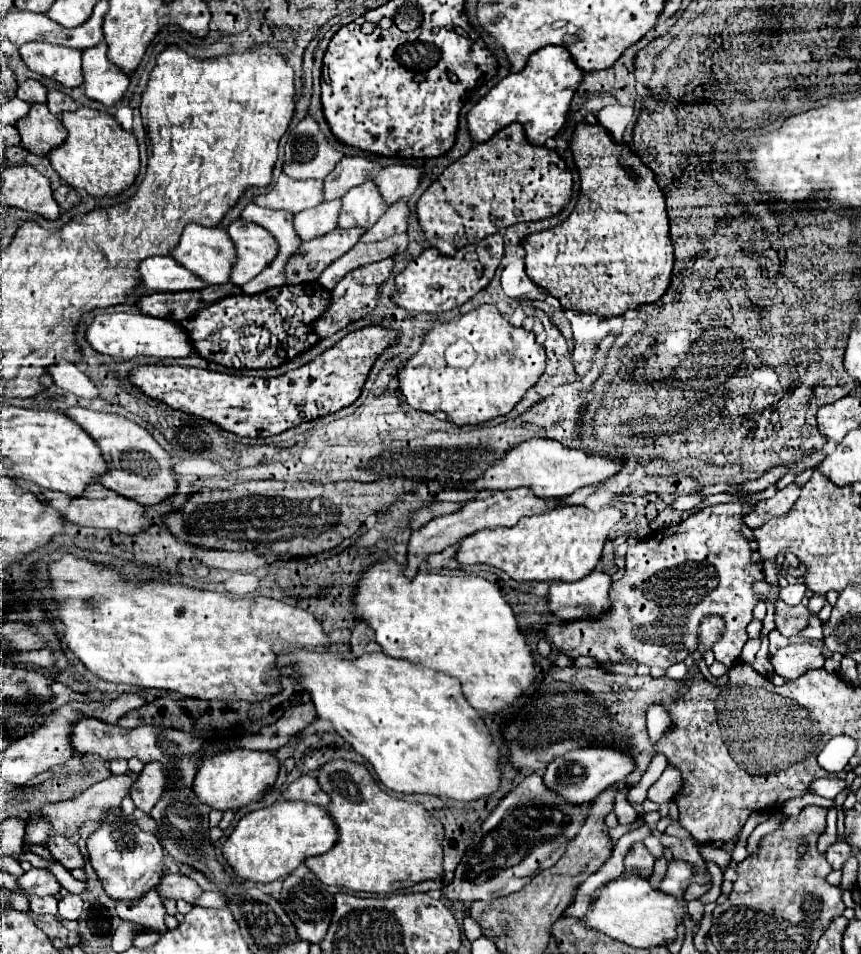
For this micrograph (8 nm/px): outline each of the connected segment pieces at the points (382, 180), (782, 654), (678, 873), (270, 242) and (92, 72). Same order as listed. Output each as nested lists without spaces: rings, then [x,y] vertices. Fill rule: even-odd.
[[[391,164],[391,166],[385,166],[381,174],[373,178],[373,182],[375,186],[379,186],[379,194],[383,196],[383,200],[387,204],[393,204],[413,194],[415,188],[419,186],[419,178],[421,178],[419,168],[413,168],[407,164]]]
[[[801,642],[801,644],[789,644],[785,648],[779,648],[775,656],[771,656],[771,664],[781,678],[795,680],[807,670],[823,668],[825,656],[821,654],[819,646],[811,642]]]
[[[671,860],[669,866],[667,866],[667,874],[663,878],[663,882],[659,884],[659,888],[667,894],[673,894],[677,898],[677,902],[682,907],[686,907],[687,900],[684,898],[685,890],[691,882],[705,882],[705,880],[711,880],[709,874],[705,878],[695,878],[695,872],[693,872],[693,866],[683,862],[683,860]]]
[[[235,220],[225,228],[225,232],[229,234],[237,252],[237,260],[229,274],[231,284],[241,286],[249,282],[277,254],[277,242],[273,240],[273,236],[253,222]]]
[[[101,42],[83,52],[83,88],[85,94],[105,106],[121,100],[129,86],[129,74],[107,62],[107,44]]]

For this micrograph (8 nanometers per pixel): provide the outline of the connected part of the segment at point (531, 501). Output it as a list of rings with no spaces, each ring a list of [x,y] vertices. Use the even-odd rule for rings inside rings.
[[[517,488],[517,490],[507,490],[507,492],[491,492],[487,498],[483,500],[473,500],[473,502],[465,502],[463,508],[455,514],[445,514],[445,516],[437,516],[431,522],[427,522],[425,526],[421,526],[419,530],[415,530],[411,534],[409,540],[409,562],[405,568],[405,574],[409,578],[413,578],[417,574],[417,570],[421,568],[421,564],[425,562],[427,554],[431,552],[441,552],[447,546],[459,544],[463,536],[473,534],[477,530],[485,530],[485,528],[497,528],[497,526],[515,526],[515,522],[523,516],[533,516],[533,514],[541,514],[547,510],[553,510],[559,506],[559,500],[541,500],[537,498],[531,490],[525,488]]]

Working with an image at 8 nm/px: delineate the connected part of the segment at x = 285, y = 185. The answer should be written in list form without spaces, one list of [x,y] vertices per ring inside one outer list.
[[[285,174],[279,176],[277,184],[267,194],[253,196],[253,202],[263,208],[301,212],[321,204],[323,180],[293,180]]]

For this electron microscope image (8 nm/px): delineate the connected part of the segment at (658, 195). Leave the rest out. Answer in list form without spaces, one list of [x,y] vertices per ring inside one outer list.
[[[579,122],[571,138],[571,152],[581,178],[581,194],[567,220],[521,240],[529,278],[555,296],[563,308],[593,312],[599,316],[619,316],[629,308],[659,300],[669,286],[673,246],[669,240],[665,196],[655,182],[655,174],[625,142],[613,140],[601,124]]]

